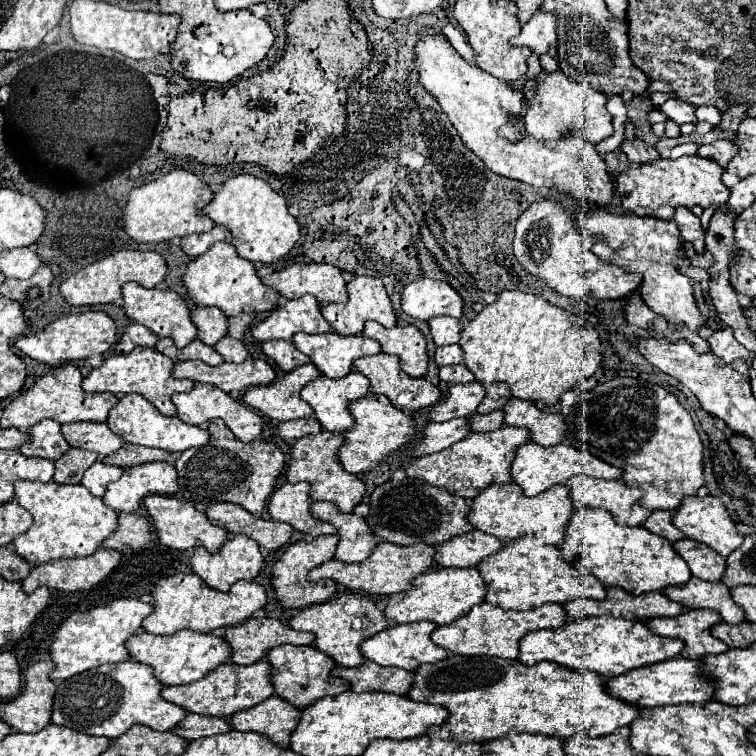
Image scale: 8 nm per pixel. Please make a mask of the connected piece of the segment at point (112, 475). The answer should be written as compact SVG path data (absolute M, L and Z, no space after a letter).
M96 462L84 472L80 484L86 486L94 496L104 496L106 484L118 480L120 476L122 476L122 468L110 466L110 464L104 464L104 462Z

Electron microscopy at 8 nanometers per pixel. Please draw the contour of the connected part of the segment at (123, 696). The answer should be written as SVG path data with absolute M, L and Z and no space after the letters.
M136 660L98 666L56 684L50 724L66 726L90 736L106 736L110 740L118 738L134 724L166 732L186 716L186 710L166 702L160 696L160 690L162 684L154 678L152 668Z

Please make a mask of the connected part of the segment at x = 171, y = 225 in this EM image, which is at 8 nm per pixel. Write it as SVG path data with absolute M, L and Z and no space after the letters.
M176 168L170 174L164 174L130 192L120 216L124 222L124 232L134 242L168 242L172 238L182 238L194 232L210 232L214 222L200 214L212 196L214 192L198 176Z

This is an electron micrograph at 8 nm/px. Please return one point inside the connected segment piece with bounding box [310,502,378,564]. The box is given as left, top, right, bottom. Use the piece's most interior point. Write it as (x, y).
(355, 539)

